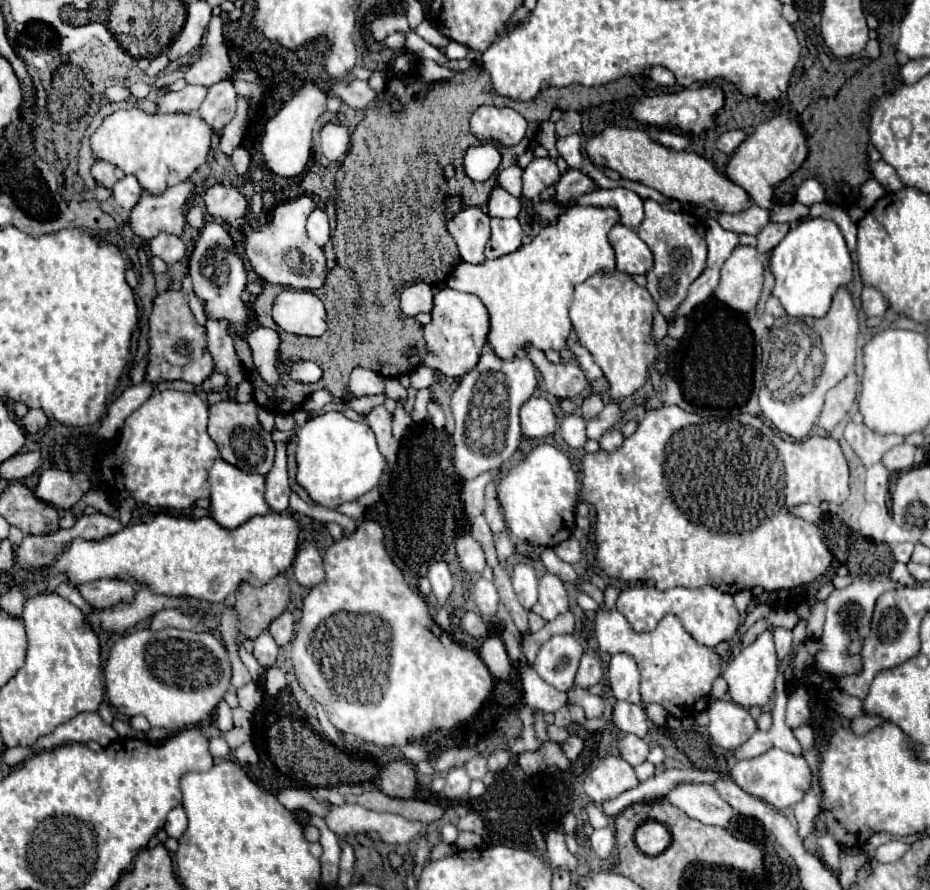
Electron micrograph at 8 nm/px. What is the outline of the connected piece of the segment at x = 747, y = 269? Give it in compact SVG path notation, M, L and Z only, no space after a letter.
M737 245L721 269L721 283L715 289L715 297L731 309L749 313L757 305L761 289L763 261L759 251L755 247Z

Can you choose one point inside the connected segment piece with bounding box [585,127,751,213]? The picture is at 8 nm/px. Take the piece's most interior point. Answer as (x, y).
(682, 175)

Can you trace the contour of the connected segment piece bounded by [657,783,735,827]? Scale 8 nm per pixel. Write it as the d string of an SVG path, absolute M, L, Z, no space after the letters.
M709 783L679 785L657 801L669 801L671 805L683 809L689 817L705 825L727 827L731 817L735 815L735 811L717 795L717 791Z

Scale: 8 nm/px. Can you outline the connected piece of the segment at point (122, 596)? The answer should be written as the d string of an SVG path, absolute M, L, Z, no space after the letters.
M99 579L83 583L77 589L95 609L111 609L119 603L129 603L135 597L135 585L119 579Z

